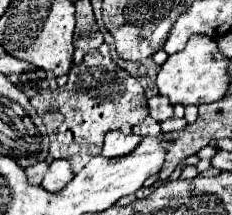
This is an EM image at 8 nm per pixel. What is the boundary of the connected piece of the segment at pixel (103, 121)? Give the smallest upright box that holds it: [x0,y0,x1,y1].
[31,44,147,172]

